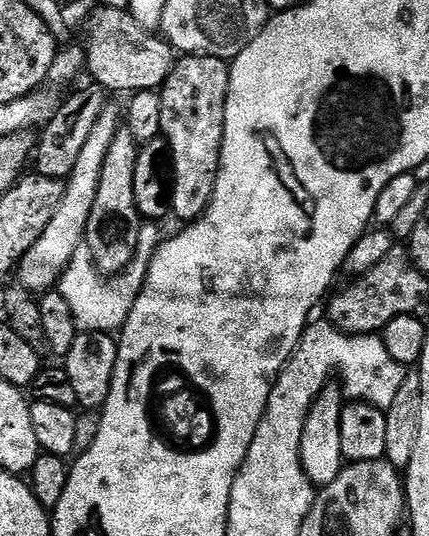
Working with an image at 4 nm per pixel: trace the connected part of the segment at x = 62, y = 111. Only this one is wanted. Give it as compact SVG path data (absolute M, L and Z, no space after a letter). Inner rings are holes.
M91 82L90 87L82 87L71 99L62 99L52 118L41 128L36 139L37 174L63 181L69 180L72 169L92 133L100 113L108 106L108 92L99 83Z

